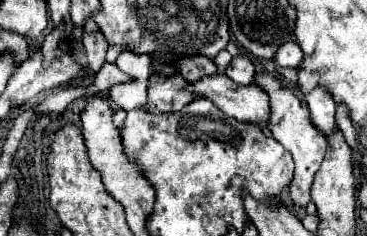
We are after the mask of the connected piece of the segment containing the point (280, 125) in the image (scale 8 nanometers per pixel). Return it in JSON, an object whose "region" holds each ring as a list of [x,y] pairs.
{"region":[[[260,71],[254,75],[254,85],[258,85],[260,89],[266,89],[268,97],[270,97],[270,133],[276,141],[280,141],[294,157],[296,163],[296,171],[294,177],[290,181],[288,193],[290,199],[296,207],[306,207],[310,203],[310,187],[312,187],[312,171],[320,169],[320,163],[324,159],[324,153],[328,149],[328,139],[324,133],[320,133],[312,121],[310,121],[310,111],[308,105],[302,103],[290,89],[286,89],[286,85],[276,79],[270,71]]]}

